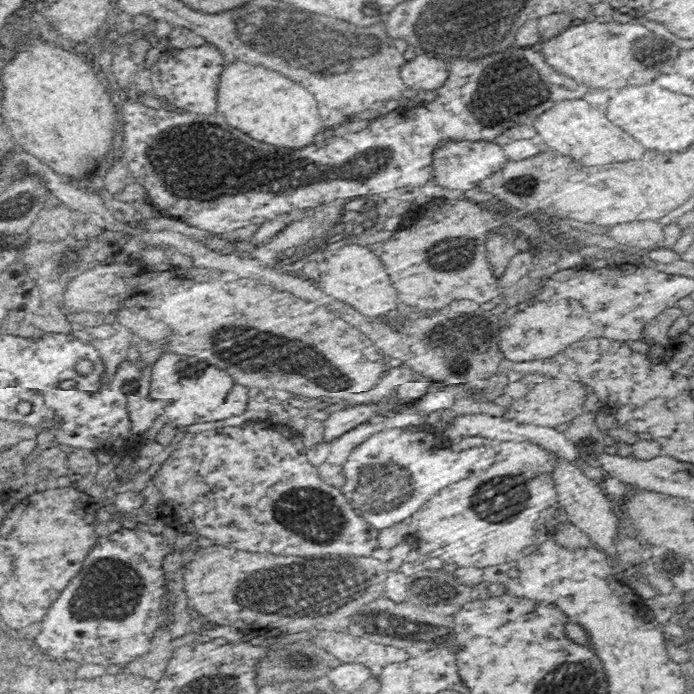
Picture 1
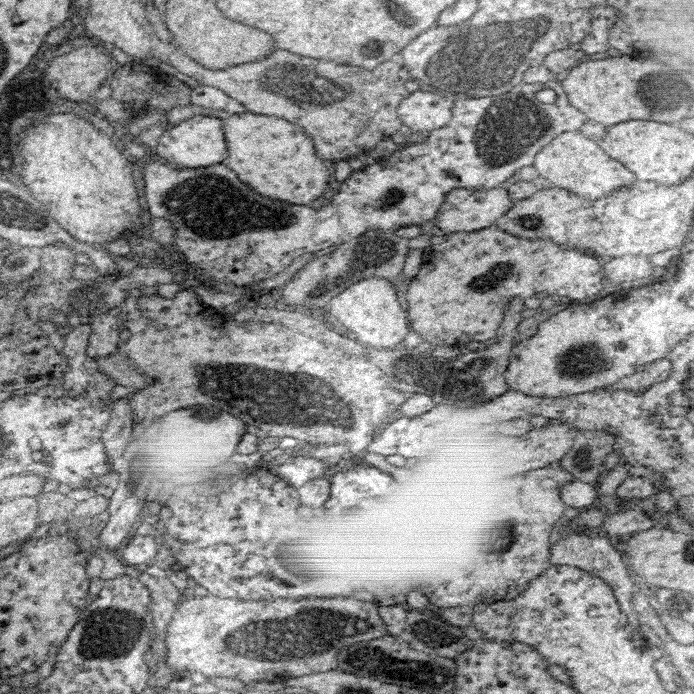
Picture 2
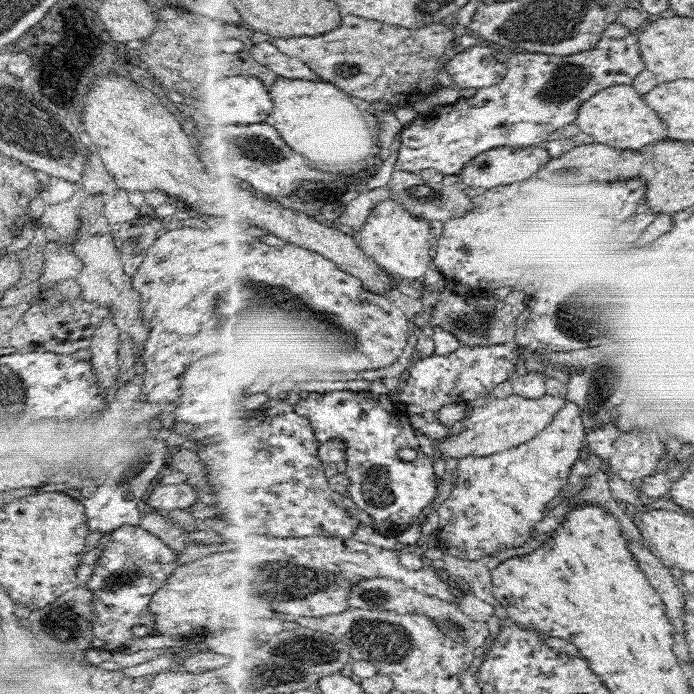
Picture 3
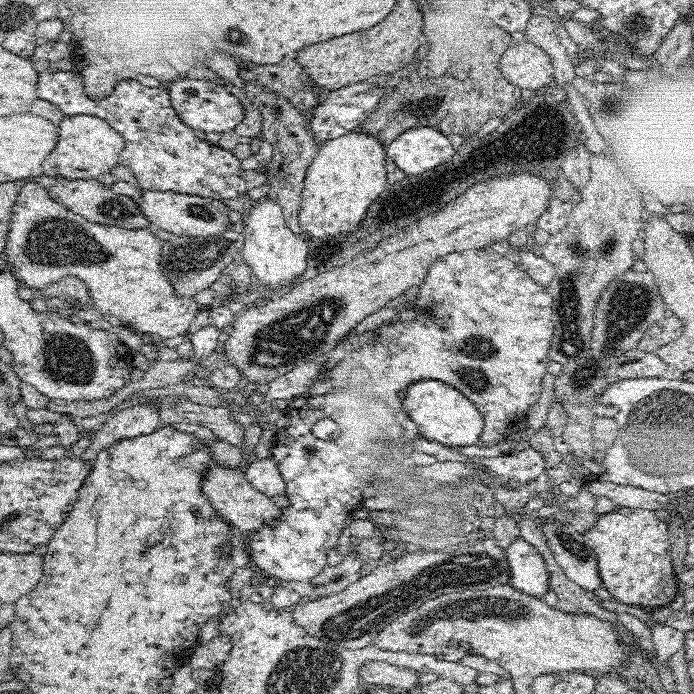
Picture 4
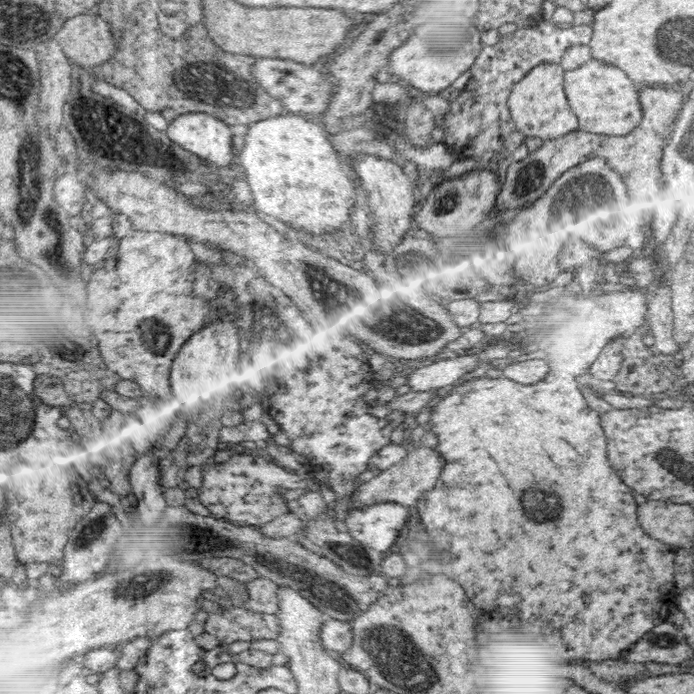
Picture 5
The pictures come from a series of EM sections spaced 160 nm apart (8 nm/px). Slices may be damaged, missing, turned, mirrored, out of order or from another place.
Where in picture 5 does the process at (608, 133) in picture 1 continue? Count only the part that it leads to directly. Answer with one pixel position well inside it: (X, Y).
(541, 102)

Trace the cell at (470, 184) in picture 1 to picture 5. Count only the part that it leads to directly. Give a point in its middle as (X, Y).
(453, 208)

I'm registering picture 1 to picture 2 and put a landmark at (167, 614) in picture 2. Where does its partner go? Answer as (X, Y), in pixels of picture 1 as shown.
(166, 565)

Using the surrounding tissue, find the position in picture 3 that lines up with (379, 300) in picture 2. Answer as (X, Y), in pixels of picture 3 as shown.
(410, 242)

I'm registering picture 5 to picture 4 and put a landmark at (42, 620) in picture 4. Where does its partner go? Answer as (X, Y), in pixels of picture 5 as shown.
(643, 565)

